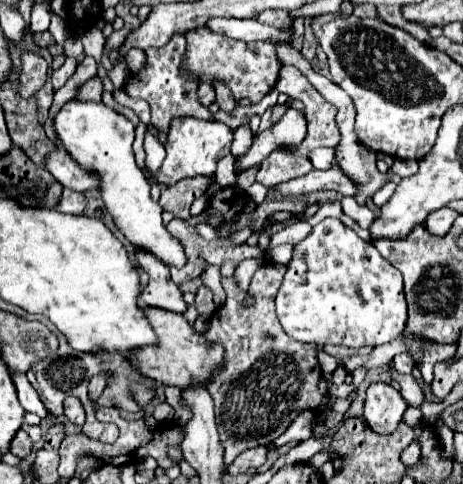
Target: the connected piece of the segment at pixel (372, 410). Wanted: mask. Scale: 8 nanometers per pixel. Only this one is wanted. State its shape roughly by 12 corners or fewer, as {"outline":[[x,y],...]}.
{"outline":[[384,382],[368,386],[364,418],[380,434],[394,432],[408,402]]}

